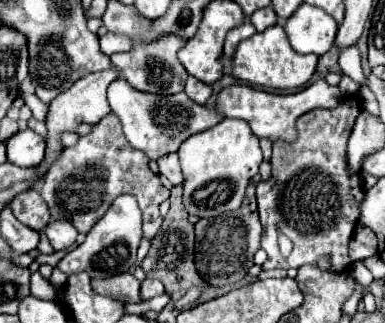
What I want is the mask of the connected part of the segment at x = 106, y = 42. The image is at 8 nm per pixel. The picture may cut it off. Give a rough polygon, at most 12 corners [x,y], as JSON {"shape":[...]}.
{"shape":[[106,33],[100,49],[106,55],[128,51],[130,39]]}

